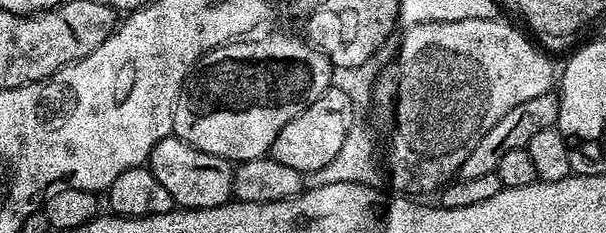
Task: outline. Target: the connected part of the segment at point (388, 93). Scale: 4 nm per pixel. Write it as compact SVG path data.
M467 18L455 22L430 22L408 27L397 57L371 84L371 109L385 127L389 153L383 160L389 163L393 184L410 198L421 198L424 192L436 193L460 173L467 154L483 139L483 134L522 102L539 98L555 84L553 64L520 32L502 18Z

